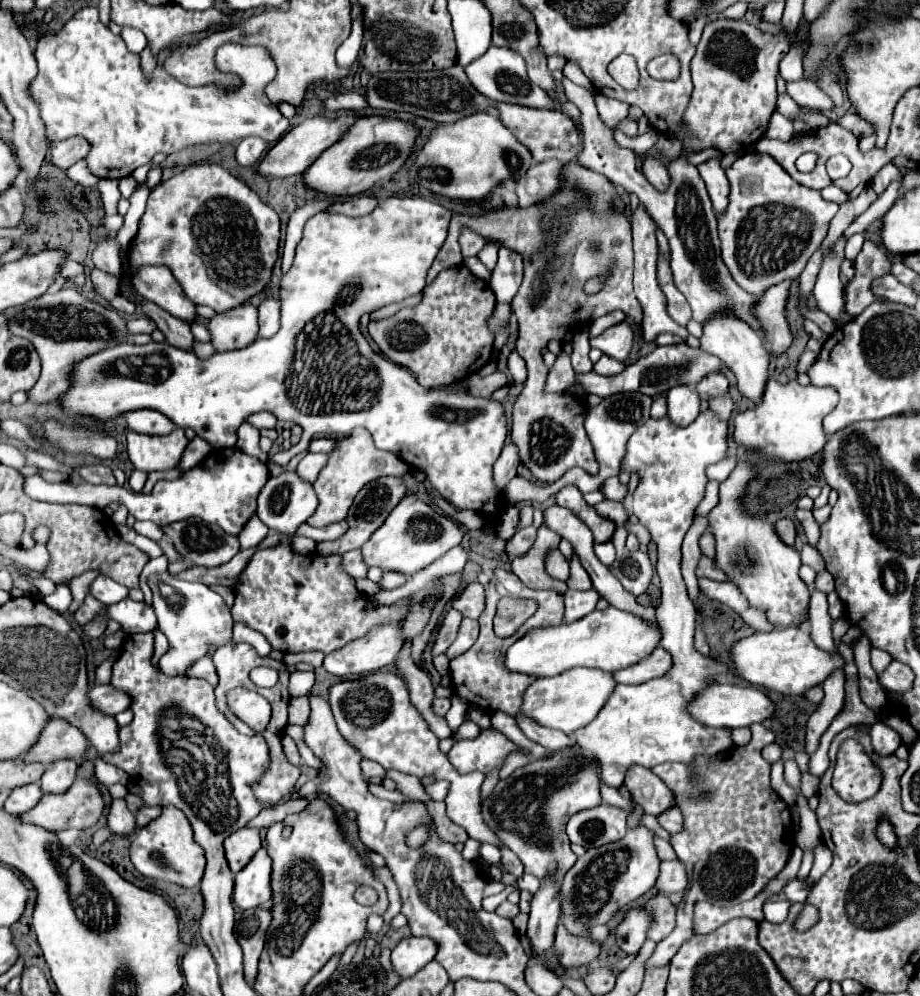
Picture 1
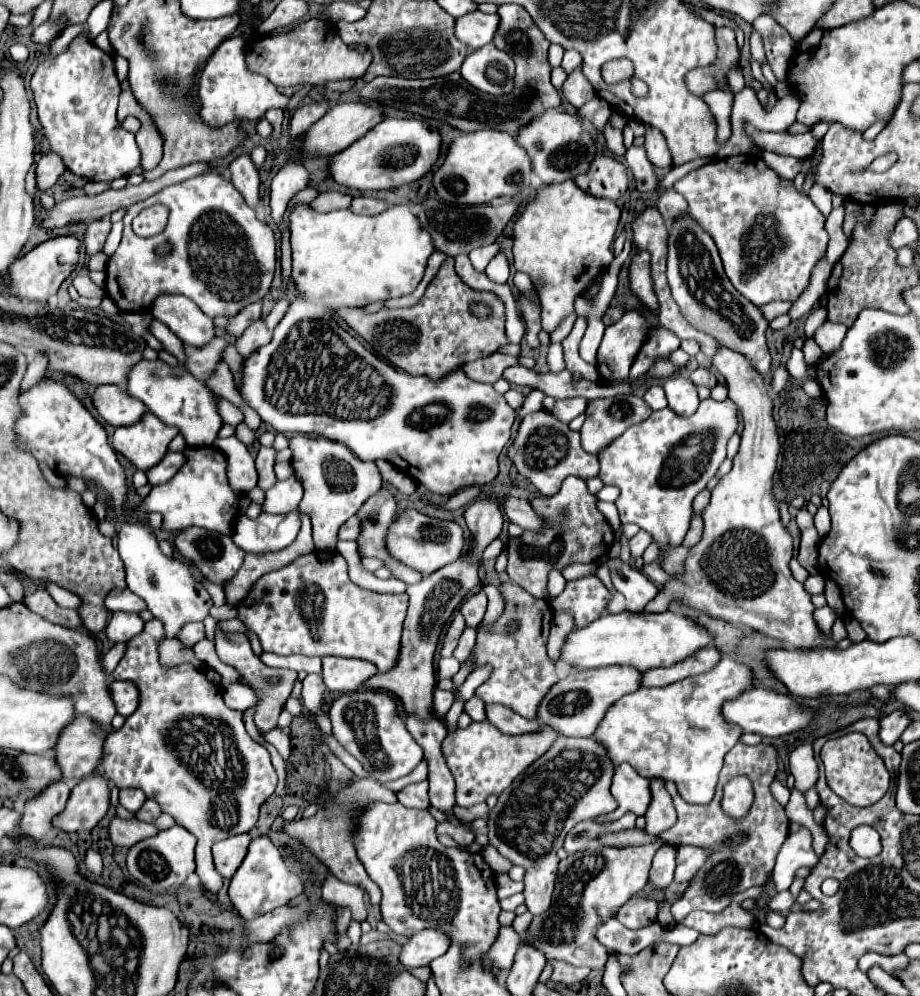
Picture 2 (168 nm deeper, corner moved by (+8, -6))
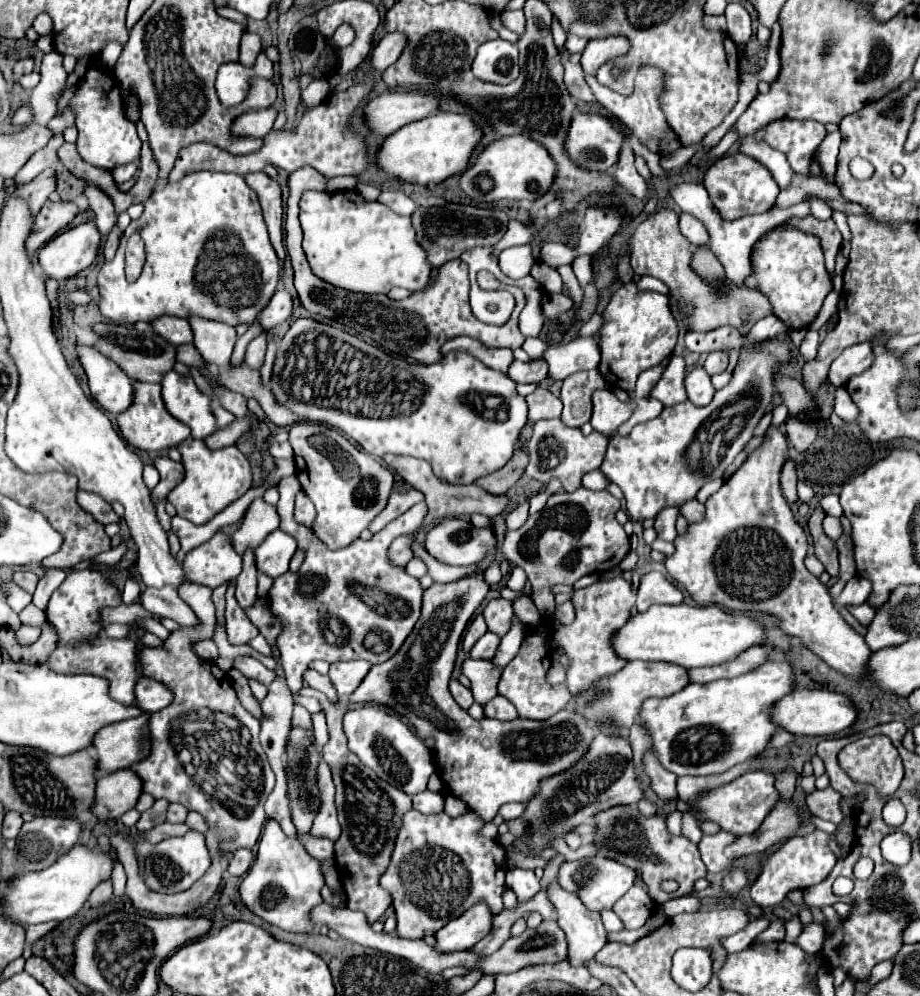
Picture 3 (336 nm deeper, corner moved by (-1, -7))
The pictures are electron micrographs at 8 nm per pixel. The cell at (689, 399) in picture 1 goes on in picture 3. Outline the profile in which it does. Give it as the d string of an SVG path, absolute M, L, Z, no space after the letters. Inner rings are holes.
M696 366L688 376L686 376L686 392L688 392L688 400L698 404L698 406L706 406L710 404L712 396L714 396L714 386L710 382L708 372L702 366Z

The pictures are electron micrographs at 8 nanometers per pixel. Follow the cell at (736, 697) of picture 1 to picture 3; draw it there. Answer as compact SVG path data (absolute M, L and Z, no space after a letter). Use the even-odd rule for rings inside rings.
M794 690L774 706L774 720L778 720L784 730L804 736L834 736L852 726L856 716L858 710L848 696L828 690Z

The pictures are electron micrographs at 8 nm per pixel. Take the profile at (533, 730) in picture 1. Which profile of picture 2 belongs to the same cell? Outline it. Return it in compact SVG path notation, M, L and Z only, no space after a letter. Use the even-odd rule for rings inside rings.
M487 705L485 711L487 711L487 719L505 735L527 735L541 731L537 719L525 719L503 705Z

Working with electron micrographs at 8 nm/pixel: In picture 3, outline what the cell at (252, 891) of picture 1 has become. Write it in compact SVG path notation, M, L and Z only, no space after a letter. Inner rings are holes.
M268 818L264 834L258 842L258 854L248 870L240 896L242 902L262 920L270 922L288 932L314 932L314 922L310 920L310 912L314 906L322 904L320 888L324 886L324 872L316 858L312 858L298 836L284 836L280 824L274 818Z

